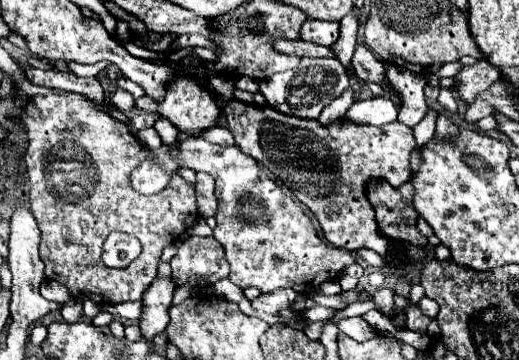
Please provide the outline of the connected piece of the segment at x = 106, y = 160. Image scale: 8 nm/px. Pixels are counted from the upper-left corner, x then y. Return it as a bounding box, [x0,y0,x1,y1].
[22,95,198,305]

